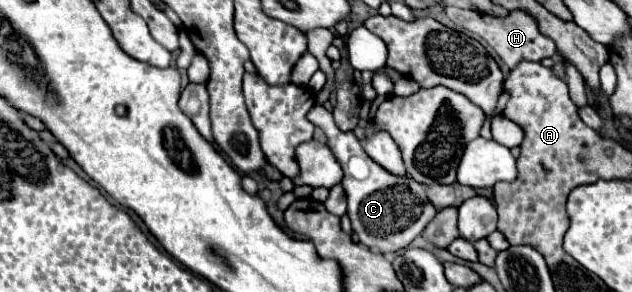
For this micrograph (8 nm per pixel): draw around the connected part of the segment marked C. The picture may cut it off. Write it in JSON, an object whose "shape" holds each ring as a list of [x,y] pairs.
{"shape":[[[314,105],[308,111],[308,119],[324,129],[328,137],[328,147],[334,151],[344,169],[342,187],[348,199],[348,217],[352,221],[352,231],[358,241],[372,251],[378,249],[378,253],[396,253],[408,247],[436,215],[436,209],[426,197],[426,189],[414,179],[396,177],[384,171],[376,161],[366,155],[354,133],[344,133],[334,125],[332,113],[326,111],[322,105]]]}

